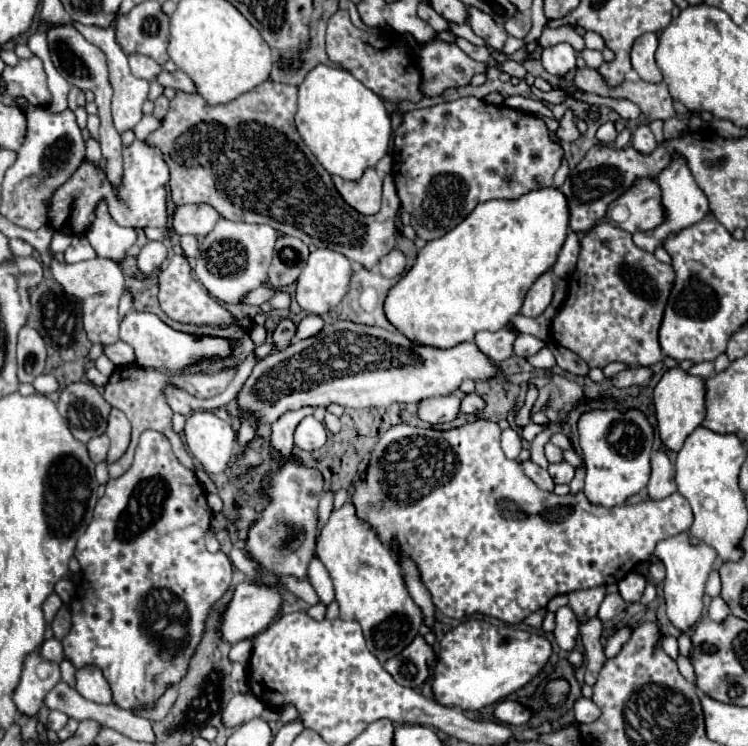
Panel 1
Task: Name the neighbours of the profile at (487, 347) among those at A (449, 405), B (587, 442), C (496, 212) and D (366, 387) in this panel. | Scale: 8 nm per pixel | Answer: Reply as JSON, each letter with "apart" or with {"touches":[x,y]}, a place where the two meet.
{"A":"apart","B":"apart","C":{"touches":[490,330]},"D":{"touches":[484,352]}}

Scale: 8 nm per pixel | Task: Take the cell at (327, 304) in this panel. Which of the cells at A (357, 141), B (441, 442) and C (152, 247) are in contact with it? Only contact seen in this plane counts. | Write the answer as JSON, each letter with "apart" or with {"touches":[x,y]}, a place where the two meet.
{"A":"apart","B":"apart","C":"apart"}

